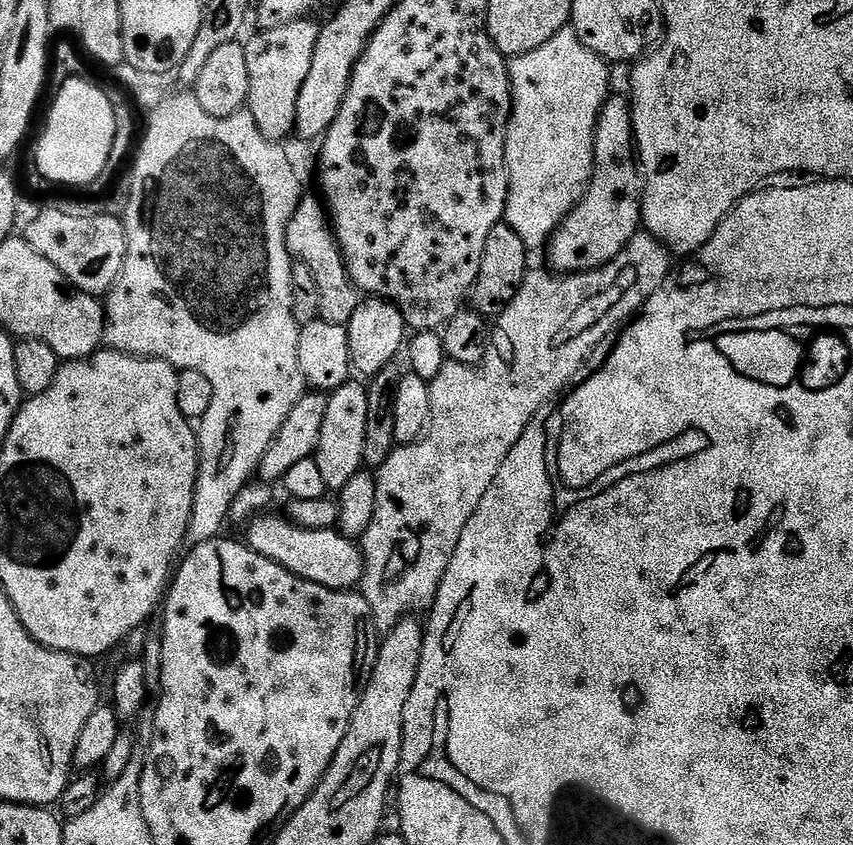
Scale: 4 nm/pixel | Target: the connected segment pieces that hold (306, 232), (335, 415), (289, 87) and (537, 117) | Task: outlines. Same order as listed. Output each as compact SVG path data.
M308 195L301 199L288 223L286 246L293 261L304 264L306 270L314 274L314 283L318 286L319 319L346 326L350 318L354 318L354 310L358 310L362 296L348 277L325 205L317 197L316 200Z
M352 378L349 379L348 383L334 389L328 396L326 416L322 418L320 437L318 438L314 459L322 472L322 480L327 491L332 494L339 493L340 488L346 486L346 482L350 482L350 478L354 478L356 472L361 471L364 462L362 458L362 442L366 438L366 413L370 410L370 402L368 401L367 387L363 383L359 384L359 382L361 383L359 379Z
M305 18L298 22L290 22L287 26L278 26L278 30L266 30L265 32L257 31L256 37L252 41L247 41L244 44L246 50L246 67L250 73L250 94L248 95L248 102L246 111L254 118L254 122L258 126L258 130L262 130L262 134L267 140L274 140L277 142L287 141L287 136L290 137L296 131L296 107L298 106L298 93L302 91L302 82L306 82L306 74L310 74L310 62L314 62L314 46L318 46L318 34L321 30L319 23L315 24L315 19Z
M571 26L558 30L558 34L554 34L554 38L550 38L550 42L538 46L538 50L530 50L530 54L511 57L508 66L508 83L512 85L512 118L508 121L508 133L504 143L504 161L508 167L508 201L504 211L504 220L514 230L514 234L518 234L518 238L522 238L522 242L529 250L543 249L547 245L552 235L556 233L557 226L572 213L578 201L584 197L589 182L592 181L592 167L596 157L596 123L600 117L602 106L608 101L610 95L608 68L610 69L609 61L603 60L601 56L594 54L594 50L587 48Z

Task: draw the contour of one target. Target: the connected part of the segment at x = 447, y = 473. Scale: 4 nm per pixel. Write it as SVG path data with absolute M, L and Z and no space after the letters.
M641 230L618 253L614 260L611 260L609 264L604 264L601 268L591 268L588 272L574 272L571 274L553 274L551 271L548 271L548 273L529 270L524 273L524 281L520 283L520 289L514 294L512 301L507 304L503 312L495 317L494 323L496 325L494 323L491 325L488 349L485 350L480 363L473 366L459 364L456 360L448 360L438 370L438 374L430 382L430 414L432 418L428 421L428 427L424 435L414 444L401 444L393 448L390 458L386 458L384 465L375 473L376 505L374 506L374 518L362 537L362 551L364 554L362 594L372 611L371 623L377 633L386 634L399 620L405 619L407 612L404 611L407 608L420 608L423 604L425 607L431 605L432 601L436 599L436 591L440 588L440 579L446 574L446 566L450 566L450 558L458 546L458 538L462 538L462 530L466 530L466 522L470 522L474 510L478 510L478 506L482 502L486 490L490 490L502 462L508 457L510 450L518 442L518 438L522 438L522 434L532 417L553 398L559 397L577 379L578 373L583 369L585 360L591 357L595 349L609 339L625 321L635 317L648 296L654 294L654 290L658 290L658 286L668 277L670 271L668 259L670 259L668 249L659 240L655 240L653 236L648 235L647 231Z

